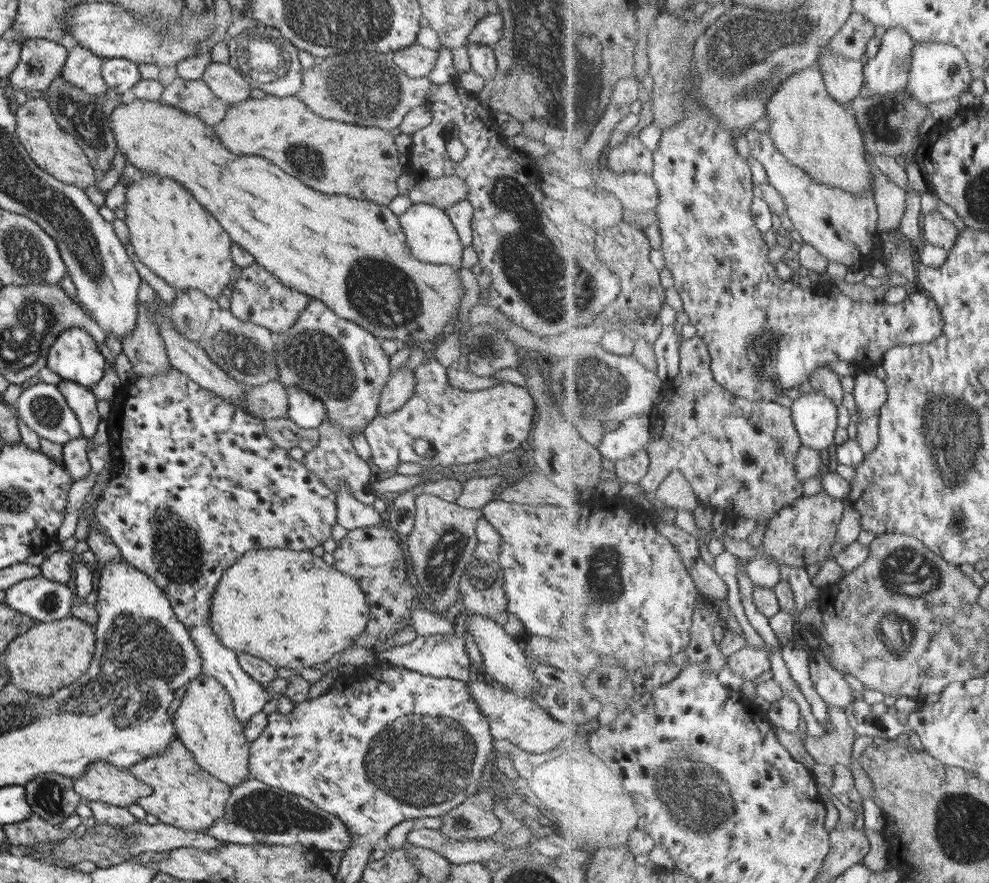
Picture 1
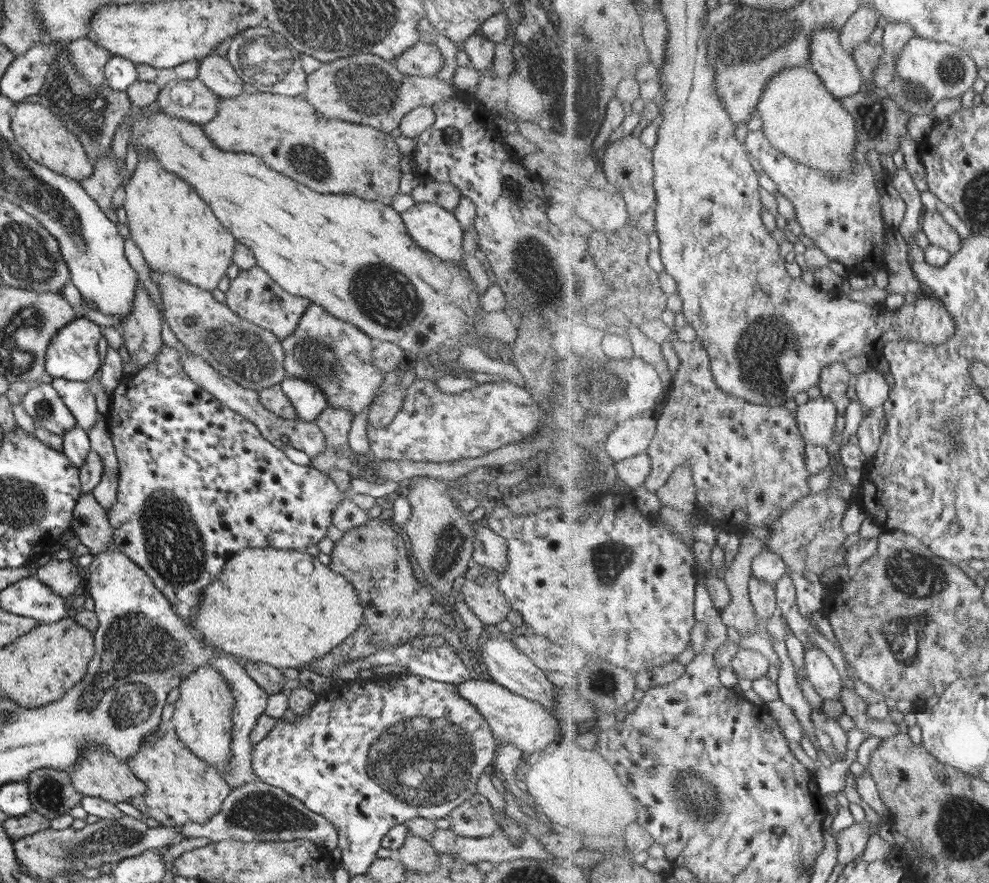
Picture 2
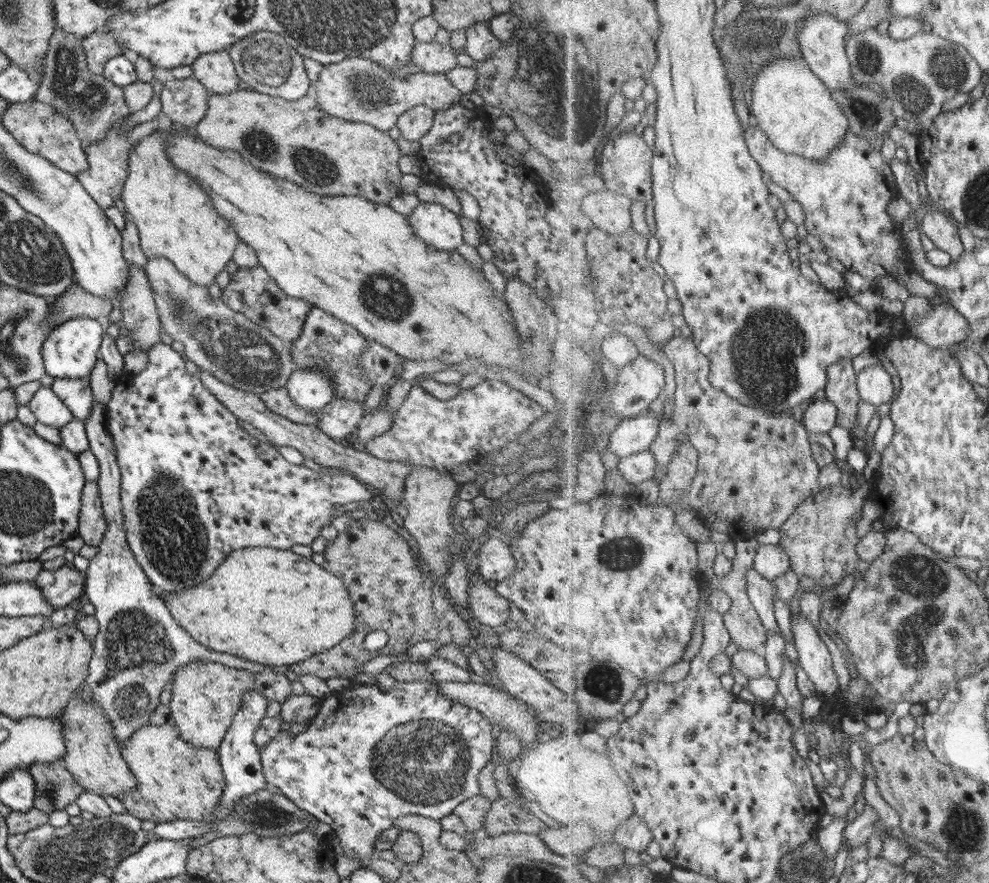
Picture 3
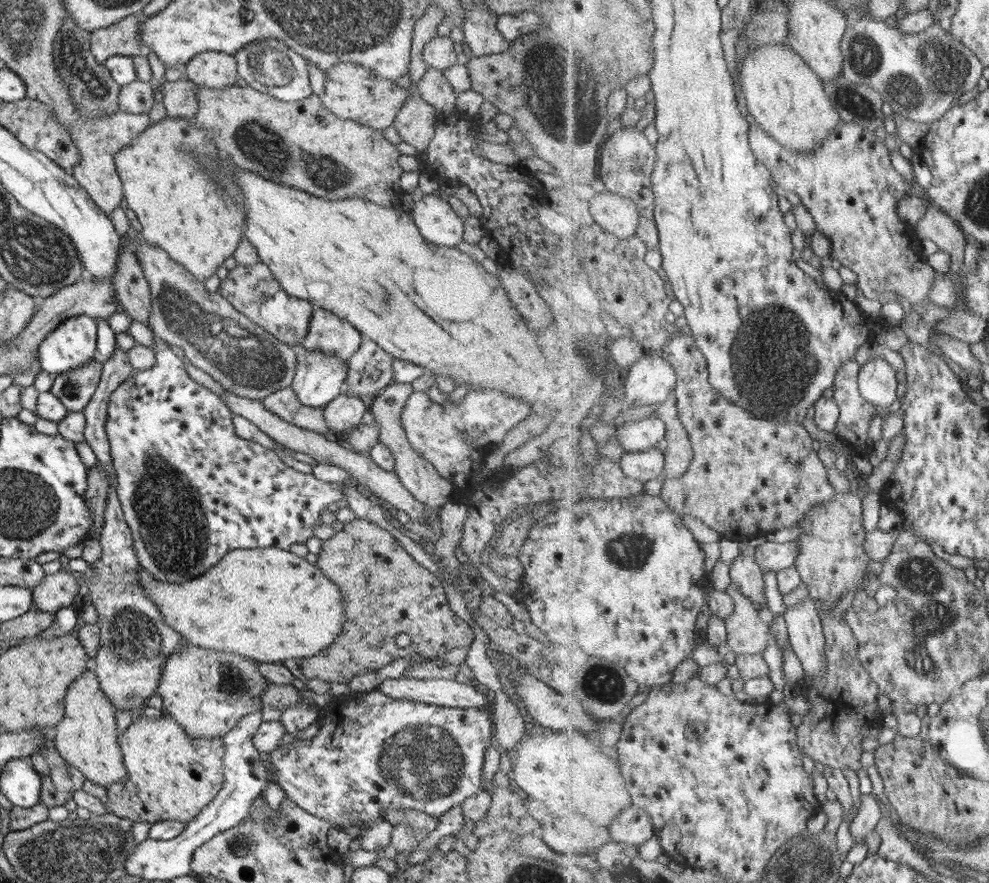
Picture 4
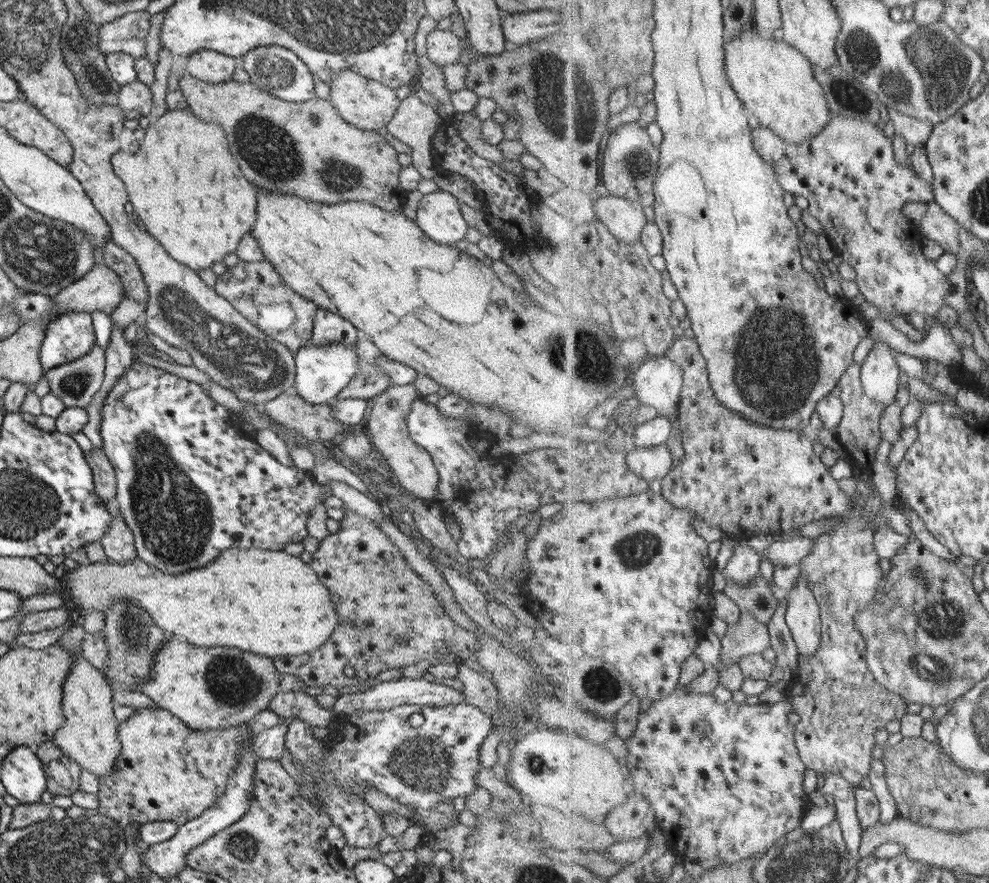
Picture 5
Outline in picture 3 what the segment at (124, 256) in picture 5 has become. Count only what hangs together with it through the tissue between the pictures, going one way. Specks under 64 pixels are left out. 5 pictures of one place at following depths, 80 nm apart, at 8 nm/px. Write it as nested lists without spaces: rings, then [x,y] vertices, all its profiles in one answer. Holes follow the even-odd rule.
[[[129,265],[128,275],[118,294],[123,328],[129,330],[133,349],[149,351],[159,341],[160,324],[152,290],[146,274],[136,265]]]

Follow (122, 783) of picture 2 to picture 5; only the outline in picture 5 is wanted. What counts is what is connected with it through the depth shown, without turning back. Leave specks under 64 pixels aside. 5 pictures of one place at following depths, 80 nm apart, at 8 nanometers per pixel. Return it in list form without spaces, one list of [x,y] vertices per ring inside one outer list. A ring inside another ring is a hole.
[[[81,625],[68,628],[56,641],[61,648],[73,655],[73,665],[62,684],[61,708],[64,721],[51,739],[59,750],[74,760],[82,769],[93,773],[97,778],[112,771],[113,761],[120,751],[117,736],[118,722],[113,717],[111,694],[113,690],[106,683],[103,674],[81,656],[81,641],[85,636]]]

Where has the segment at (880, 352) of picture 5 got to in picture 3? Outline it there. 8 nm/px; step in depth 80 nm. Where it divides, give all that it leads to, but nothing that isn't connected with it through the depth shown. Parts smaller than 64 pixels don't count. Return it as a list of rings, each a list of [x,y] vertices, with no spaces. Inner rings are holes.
[[[879,362],[865,367],[859,372],[857,390],[865,403],[875,407],[881,406],[881,404],[891,404],[896,394],[893,376]]]

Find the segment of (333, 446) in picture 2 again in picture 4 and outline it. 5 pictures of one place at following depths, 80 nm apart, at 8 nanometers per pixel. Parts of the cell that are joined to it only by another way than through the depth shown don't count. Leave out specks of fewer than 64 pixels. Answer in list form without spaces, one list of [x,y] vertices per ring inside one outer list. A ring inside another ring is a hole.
[[[340,394],[323,408],[323,420],[331,434],[353,430],[360,425],[365,409],[359,397]]]

